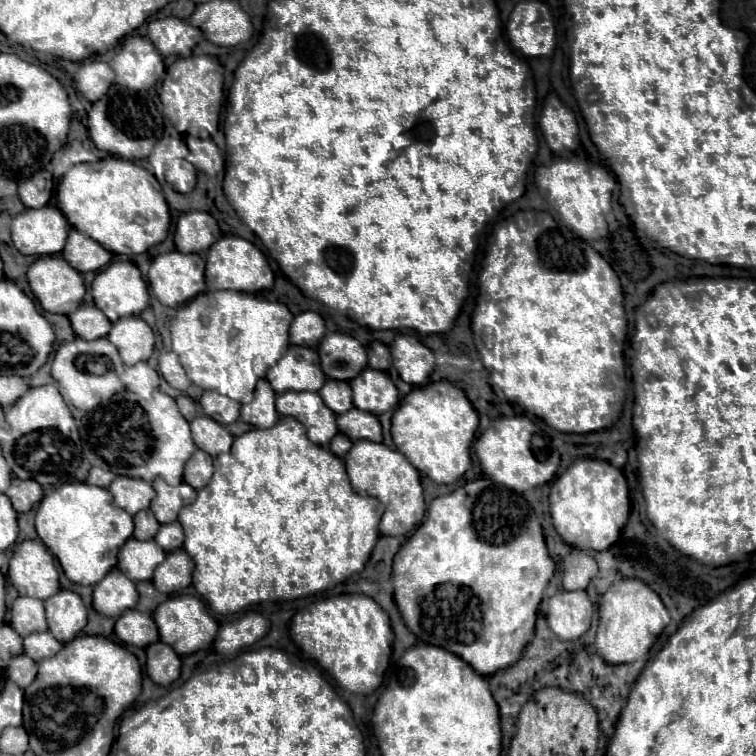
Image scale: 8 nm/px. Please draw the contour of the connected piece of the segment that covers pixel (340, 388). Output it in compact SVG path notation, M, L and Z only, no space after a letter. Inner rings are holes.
M327 381L323 389L319 391L323 397L323 403L333 411L333 413L345 413L353 407L351 401L351 387L347 381Z

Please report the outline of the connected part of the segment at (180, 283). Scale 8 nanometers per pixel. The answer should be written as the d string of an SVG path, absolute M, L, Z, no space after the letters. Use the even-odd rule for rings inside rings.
M163 253L157 255L147 273L155 297L167 305L181 305L205 289L205 261L191 253Z

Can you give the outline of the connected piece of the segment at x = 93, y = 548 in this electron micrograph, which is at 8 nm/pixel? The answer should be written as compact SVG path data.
M63 483L39 503L35 527L41 541L59 559L69 581L95 585L117 565L121 545L133 535L133 517L115 507L111 493L103 487L89 483Z

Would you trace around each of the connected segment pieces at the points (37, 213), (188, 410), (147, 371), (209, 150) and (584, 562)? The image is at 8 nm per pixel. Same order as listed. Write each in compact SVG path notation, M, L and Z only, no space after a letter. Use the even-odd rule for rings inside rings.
M55 207L25 209L11 221L11 239L23 255L55 255L63 251L67 221Z
M181 395L181 397L177 397L177 407L179 407L181 415L183 415L187 421L191 421L191 417L195 417L195 415L197 415L195 401L193 401L191 397L187 397L187 395Z
M139 363L133 367L125 367L121 381L129 391L149 397L159 387L159 373L153 371L147 363Z
M187 137L187 147L189 147L189 161L203 173L207 175L217 175L223 165L225 159L221 155L221 151L217 149L217 145L213 141L203 141L203 139L193 139Z
M573 551L563 559L563 589L577 591L585 589L597 575L595 559L585 551Z

